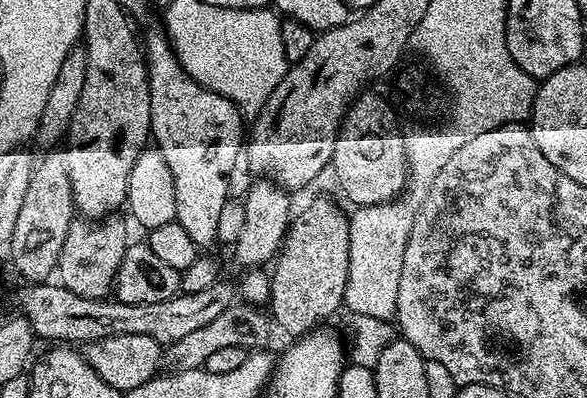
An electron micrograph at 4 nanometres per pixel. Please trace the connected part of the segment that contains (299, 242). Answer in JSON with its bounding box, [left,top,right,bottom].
[269,198,349,339]

